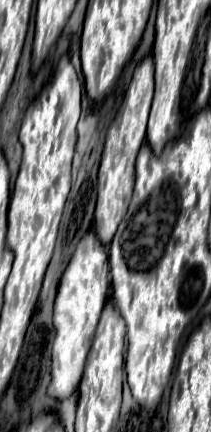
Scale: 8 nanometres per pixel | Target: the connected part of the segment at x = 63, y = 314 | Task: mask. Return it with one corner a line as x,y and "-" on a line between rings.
87,231
75,247
75,253
59,281
55,309
53,309
53,327
55,327
55,341
51,351
51,385
49,395
55,399
65,399
73,395
79,387
85,357
89,353
93,331
97,327
97,319
101,315
101,307
105,305
107,291
109,291
109,257
103,243
97,239
95,231

